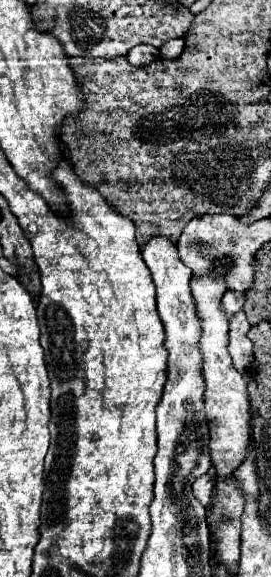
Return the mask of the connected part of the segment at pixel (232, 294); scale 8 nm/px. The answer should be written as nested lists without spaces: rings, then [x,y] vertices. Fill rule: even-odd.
[[[228,290],[221,300],[222,310],[225,312],[228,318],[242,310],[245,303],[245,296],[236,291]]]

